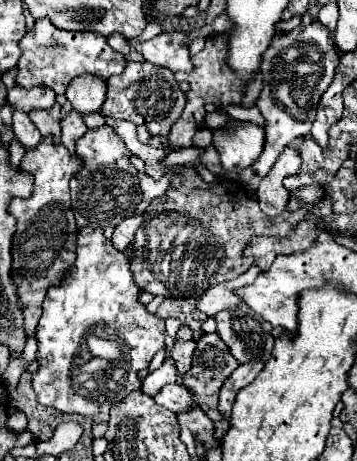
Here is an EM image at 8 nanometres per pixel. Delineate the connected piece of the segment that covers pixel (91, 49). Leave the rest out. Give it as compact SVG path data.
M42 18L36 22L32 32L26 32L26 36L20 42L22 56L18 62L18 78L16 82L20 86L48 86L56 94L64 94L66 86L82 74L94 74L100 78L110 78L112 74L122 74L126 60L122 54L114 52L106 38L96 32L66 32L58 30L50 24L48 18Z

